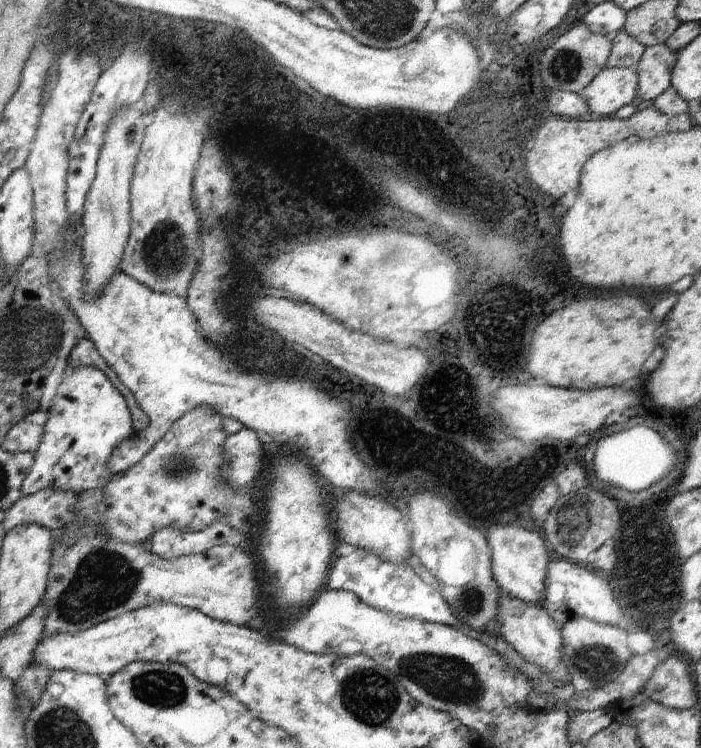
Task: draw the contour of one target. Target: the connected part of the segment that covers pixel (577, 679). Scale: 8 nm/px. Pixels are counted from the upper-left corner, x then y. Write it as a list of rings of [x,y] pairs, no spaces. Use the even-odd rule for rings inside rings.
[[[572,618],[562,630],[562,648],[564,648],[564,659],[568,674],[570,674],[571,684],[574,686],[574,694],[582,694],[592,688],[602,688],[604,684],[610,684],[620,676],[624,666],[630,658],[632,652],[628,648],[627,634],[619,626],[610,624],[598,624],[588,618]]]

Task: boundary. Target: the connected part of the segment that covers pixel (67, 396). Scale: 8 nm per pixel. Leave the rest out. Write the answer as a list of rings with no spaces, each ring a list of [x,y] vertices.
[[[64,366],[46,416],[46,424],[39,428],[42,438],[34,452],[34,464],[21,485],[22,497],[46,488],[76,493],[108,484],[114,476],[108,472],[112,452],[135,433],[126,402],[110,380],[98,368]]]

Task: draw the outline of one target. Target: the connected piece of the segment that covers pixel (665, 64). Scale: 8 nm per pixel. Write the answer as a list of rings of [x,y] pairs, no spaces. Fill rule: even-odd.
[[[663,42],[646,47],[634,72],[637,77],[637,96],[655,100],[671,86],[671,73],[676,66],[677,54]]]

